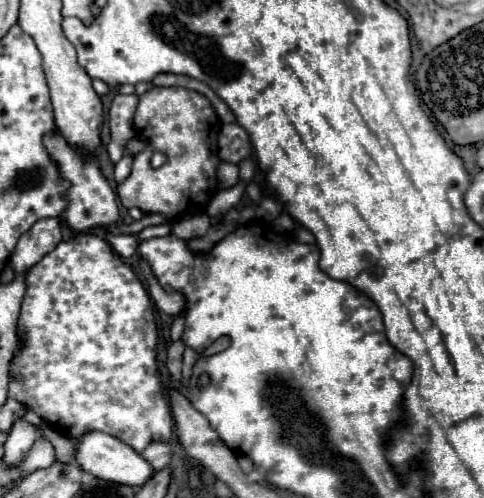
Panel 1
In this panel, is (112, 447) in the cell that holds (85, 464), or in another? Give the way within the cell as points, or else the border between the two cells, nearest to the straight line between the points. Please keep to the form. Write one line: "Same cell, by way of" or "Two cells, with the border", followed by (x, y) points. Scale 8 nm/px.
Same cell, by way of (105, 439)

